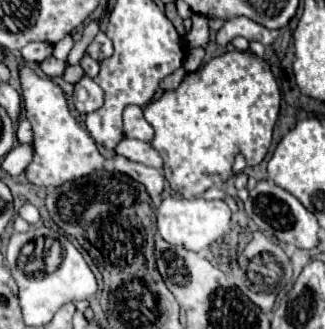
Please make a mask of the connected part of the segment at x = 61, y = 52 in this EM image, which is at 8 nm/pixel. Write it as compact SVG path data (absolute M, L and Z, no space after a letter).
M67 36L67 38L63 38L57 46L55 46L55 50L53 50L53 56L57 58L57 60L61 60L61 62L65 62L67 60L67 54L69 54L69 48L73 46L73 40L71 40L71 36Z

